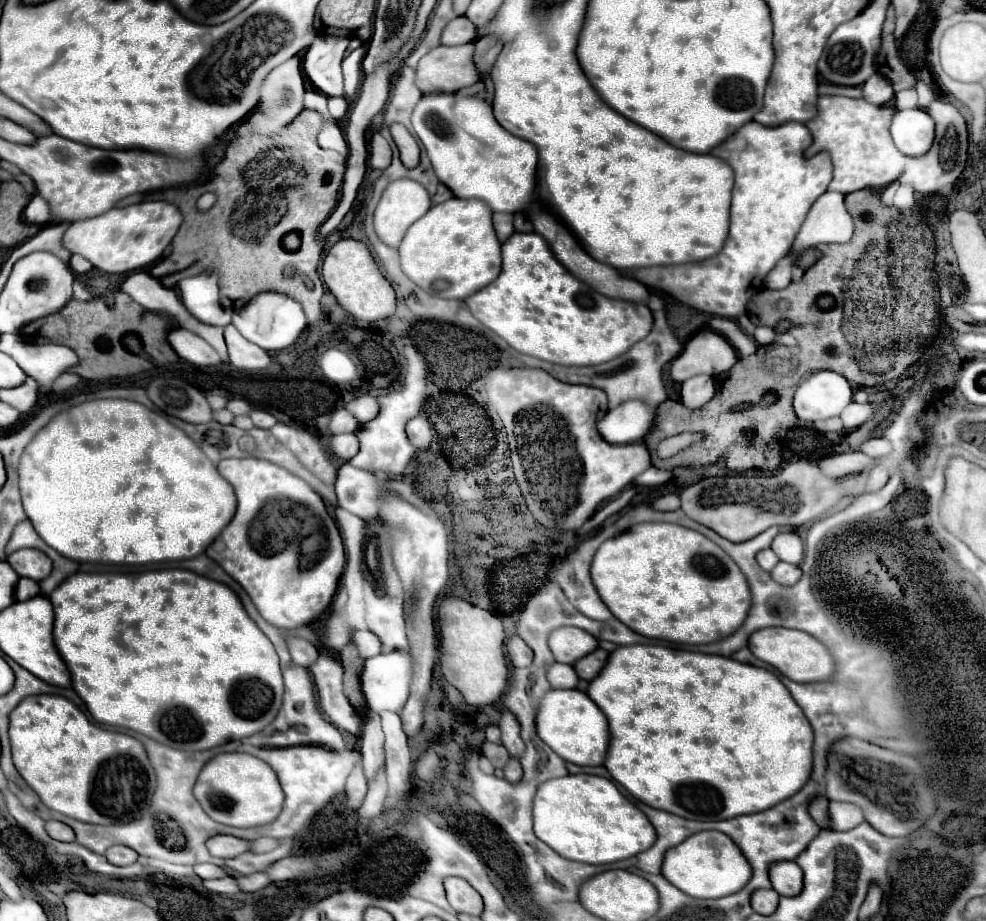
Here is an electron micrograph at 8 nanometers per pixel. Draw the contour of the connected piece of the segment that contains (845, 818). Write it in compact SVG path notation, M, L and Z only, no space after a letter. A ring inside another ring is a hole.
M830 802L828 812L830 812L830 830L836 830L836 832L850 830L860 822L864 822L862 810L858 810L858 806L848 802Z

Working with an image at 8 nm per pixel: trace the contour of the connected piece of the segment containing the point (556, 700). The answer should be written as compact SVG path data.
M550 690L542 696L536 714L536 732L562 760L578 764L578 766L600 766L606 756L608 746L608 730L606 716L594 702L590 702L588 694L580 690Z

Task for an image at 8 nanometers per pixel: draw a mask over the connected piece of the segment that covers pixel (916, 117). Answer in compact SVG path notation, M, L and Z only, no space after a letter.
M896 110L890 124L890 134L894 144L904 154L924 154L934 140L934 120L922 110Z

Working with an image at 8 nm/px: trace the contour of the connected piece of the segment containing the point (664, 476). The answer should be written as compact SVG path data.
M650 466L646 472L642 472L642 474L634 480L634 484L640 484L640 486L660 486L660 484L668 482L670 476L672 476L672 474L670 474L668 470L658 470L658 468Z

